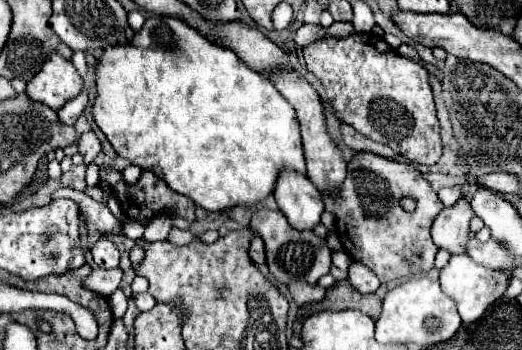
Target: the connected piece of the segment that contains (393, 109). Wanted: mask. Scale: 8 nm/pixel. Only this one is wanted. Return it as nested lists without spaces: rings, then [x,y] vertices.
[[[352,33],[344,39],[328,37],[316,41],[302,49],[306,67],[314,73],[326,89],[326,95],[334,107],[334,115],[342,121],[352,125],[358,133],[370,137],[372,141],[390,145],[398,155],[410,159],[412,163],[420,165],[434,165],[442,155],[442,141],[440,141],[440,125],[436,119],[436,107],[432,99],[430,75],[428,71],[392,49],[382,37],[374,33]]]

